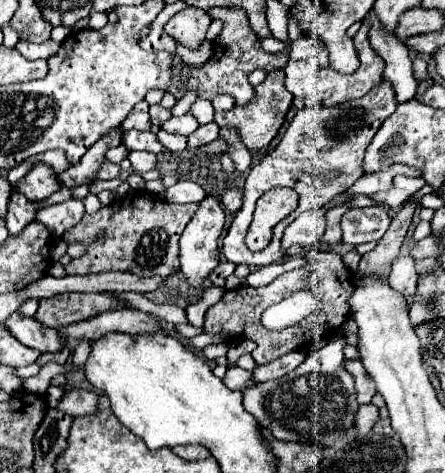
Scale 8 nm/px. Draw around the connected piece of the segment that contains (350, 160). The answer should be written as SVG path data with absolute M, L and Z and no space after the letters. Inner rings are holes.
M382 79L376 87L372 87L372 91L368 91L364 97L360 99L350 99L346 103L338 103L336 107L304 107L300 109L292 123L288 125L282 141L278 143L278 147L274 151L270 151L256 167L252 167L252 171L246 177L246 185L244 185L244 203L242 209L236 213L228 235L222 241L222 251L226 255L226 259L234 265L270 265L274 263L274 259L280 259L280 239L284 235L284 229L304 211L310 209L320 209L324 207L334 195L344 193L354 181L358 181L364 171L362 171L362 159L366 153L366 147L370 145L372 137L376 135L376 131L382 127L382 123L396 111L396 95L394 95L394 87ZM334 169L338 173L338 177L334 177L334 181L324 181L322 175L326 171ZM272 187L292 187L298 195L300 195L300 203L298 209L294 213L290 213L288 219L284 219L280 225L274 227L274 235L270 239L270 243L260 251L260 253L252 253L246 243L246 231L250 227L252 221L252 213L254 213L254 205L256 201L262 197L262 193L266 193Z

